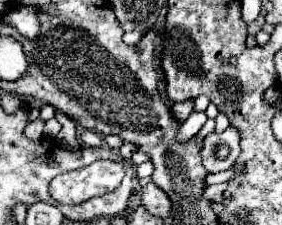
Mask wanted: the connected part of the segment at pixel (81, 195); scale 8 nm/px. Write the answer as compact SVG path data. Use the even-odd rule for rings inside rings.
M96 161L88 167L60 173L50 183L50 195L60 203L80 203L96 195L114 191L124 177L124 165L116 161Z

